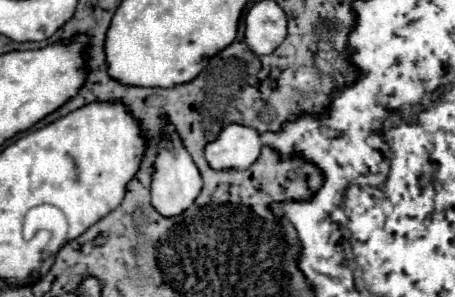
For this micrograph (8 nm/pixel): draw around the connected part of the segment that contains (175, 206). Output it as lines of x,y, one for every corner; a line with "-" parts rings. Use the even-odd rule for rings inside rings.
168,126
166,128
168,138
164,138
160,142
160,154
154,162
154,174
152,174
152,206
166,218
178,216
184,210
188,210
196,198
202,192
202,176
200,170
196,168
196,164
192,162
192,156
186,152
186,148
182,146
182,142
178,140
178,136
174,134
174,128

